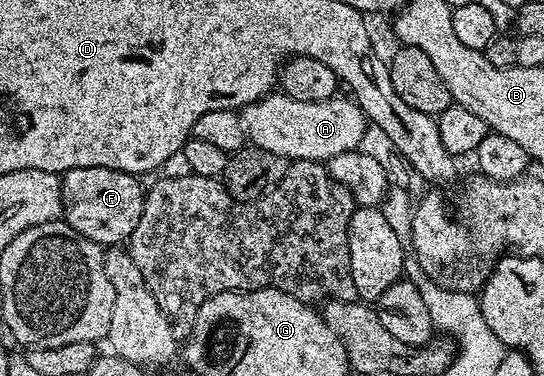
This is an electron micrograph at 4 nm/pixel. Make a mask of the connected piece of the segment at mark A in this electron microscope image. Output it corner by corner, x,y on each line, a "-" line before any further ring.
274,91
243,107
240,111
242,130
255,149
284,155
291,162
328,163
344,151
359,148
362,136
366,134
368,122
362,106
357,100
349,100
335,95
328,101
297,101
281,91

